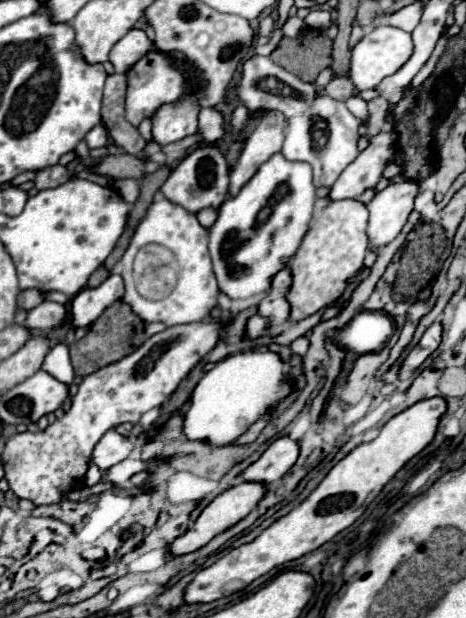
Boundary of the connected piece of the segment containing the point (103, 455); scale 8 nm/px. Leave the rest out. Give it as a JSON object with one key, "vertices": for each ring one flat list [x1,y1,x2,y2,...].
{"vertices":[[114,428,110,432,106,432,102,436,102,440,94,446,94,452,92,452,92,462,102,470,106,472,108,468,112,468,114,464,122,462,124,458,128,458,128,454,132,452,132,442,118,434]]}

